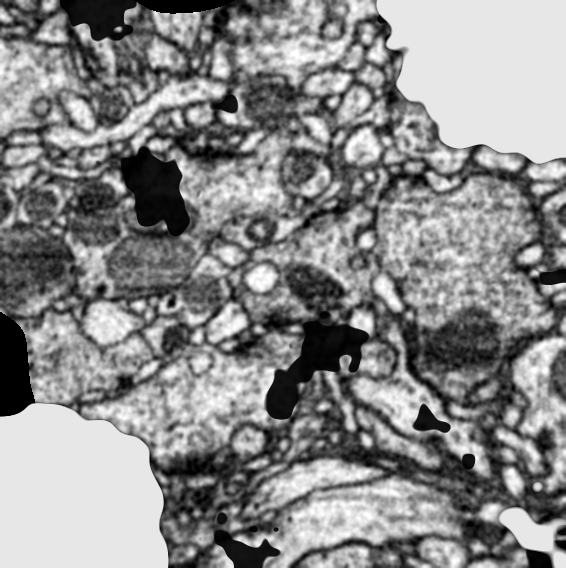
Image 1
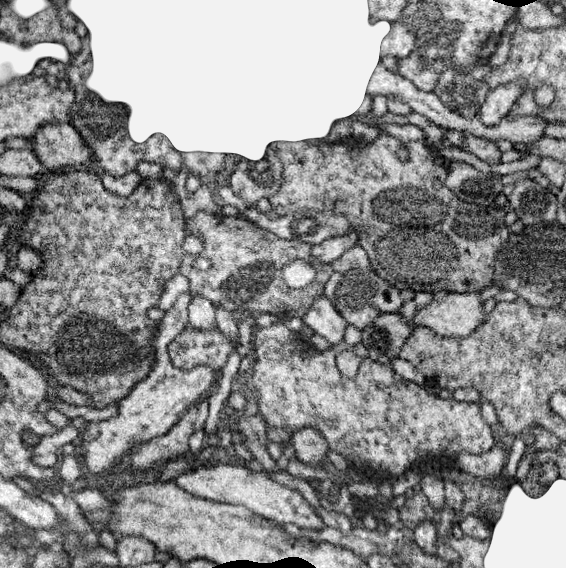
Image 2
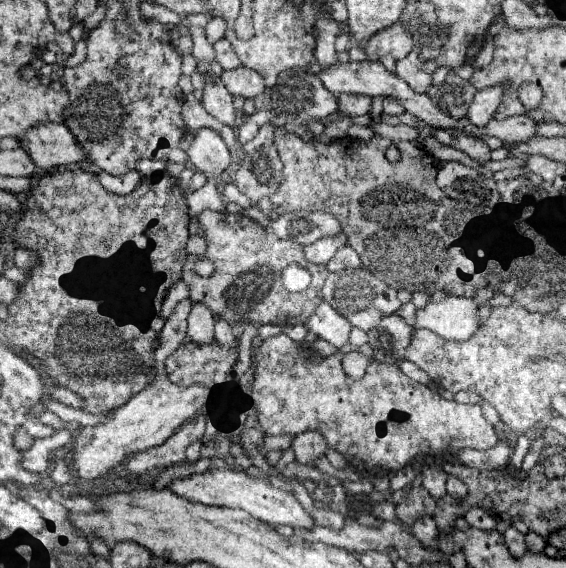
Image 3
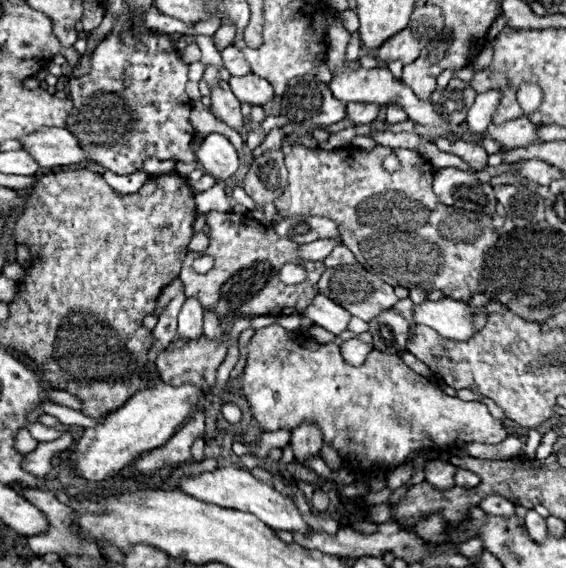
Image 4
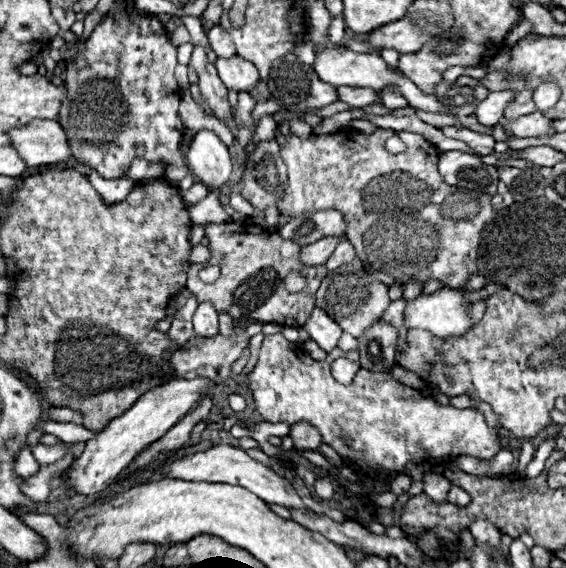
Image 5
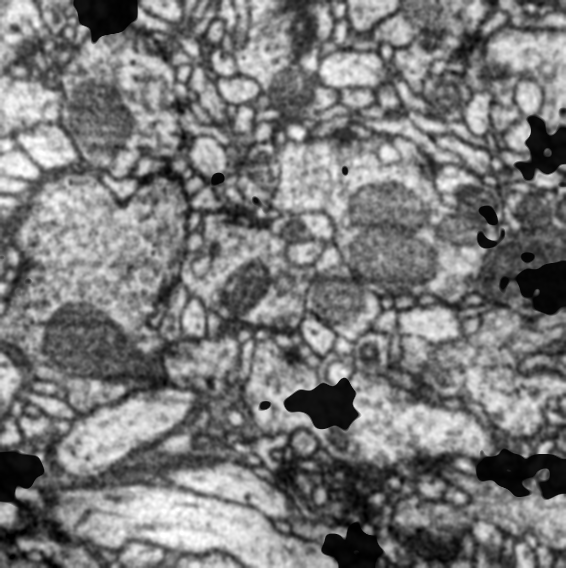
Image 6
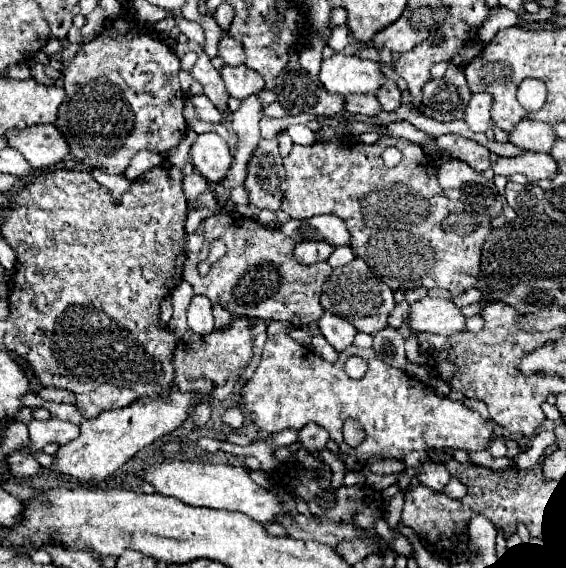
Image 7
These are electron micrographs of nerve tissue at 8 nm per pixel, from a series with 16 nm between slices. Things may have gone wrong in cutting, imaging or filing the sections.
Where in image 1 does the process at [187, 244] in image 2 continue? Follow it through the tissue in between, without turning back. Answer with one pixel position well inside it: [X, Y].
[366, 241]

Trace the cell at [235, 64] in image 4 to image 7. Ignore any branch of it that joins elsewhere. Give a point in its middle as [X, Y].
[232, 52]

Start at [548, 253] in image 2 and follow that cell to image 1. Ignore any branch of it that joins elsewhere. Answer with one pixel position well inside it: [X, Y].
[22, 269]

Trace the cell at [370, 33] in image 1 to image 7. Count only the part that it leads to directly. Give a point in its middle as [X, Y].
[224, 14]

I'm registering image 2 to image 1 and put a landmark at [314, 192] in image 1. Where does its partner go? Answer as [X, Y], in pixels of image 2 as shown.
[247, 196]

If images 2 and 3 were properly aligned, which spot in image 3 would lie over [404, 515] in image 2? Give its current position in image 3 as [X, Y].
[401, 509]

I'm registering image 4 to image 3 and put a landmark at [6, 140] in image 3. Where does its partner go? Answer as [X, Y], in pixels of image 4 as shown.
[10, 143]

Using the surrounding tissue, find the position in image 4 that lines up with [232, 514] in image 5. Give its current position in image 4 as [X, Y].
[243, 545]

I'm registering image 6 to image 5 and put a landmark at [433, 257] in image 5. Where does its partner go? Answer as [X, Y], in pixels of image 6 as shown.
[430, 275]

